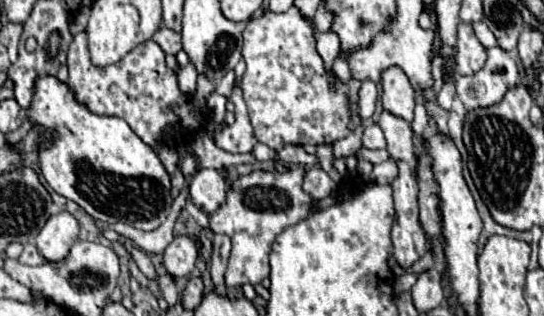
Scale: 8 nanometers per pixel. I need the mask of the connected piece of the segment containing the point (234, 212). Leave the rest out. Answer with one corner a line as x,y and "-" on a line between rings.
293,165
285,173
253,171
233,181
227,191
225,205
211,215
213,233
225,233
231,237
233,249
229,257
229,267
225,271
225,285
229,291
239,289
243,283
261,283
269,277
269,253
275,237
291,225
307,219
315,213
315,199
303,191
305,169

